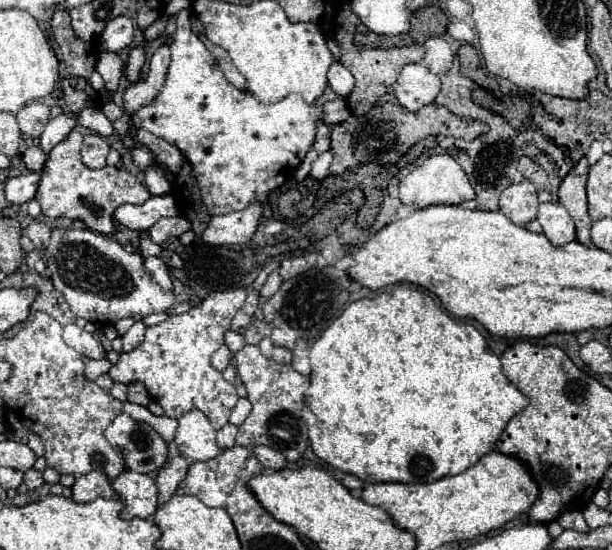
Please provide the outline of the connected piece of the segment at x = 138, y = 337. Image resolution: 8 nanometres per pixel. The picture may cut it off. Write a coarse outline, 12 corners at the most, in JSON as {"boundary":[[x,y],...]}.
{"boundary":[[136,321],[122,337],[122,351],[130,353],[144,341],[146,327]]}

